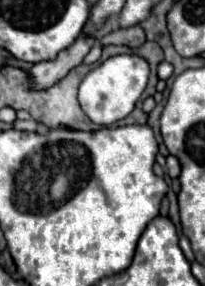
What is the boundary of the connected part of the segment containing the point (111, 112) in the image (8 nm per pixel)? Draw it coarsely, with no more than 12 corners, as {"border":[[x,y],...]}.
{"border":[[116,55],[80,83],[78,101],[98,125],[132,113],[148,61]]}

